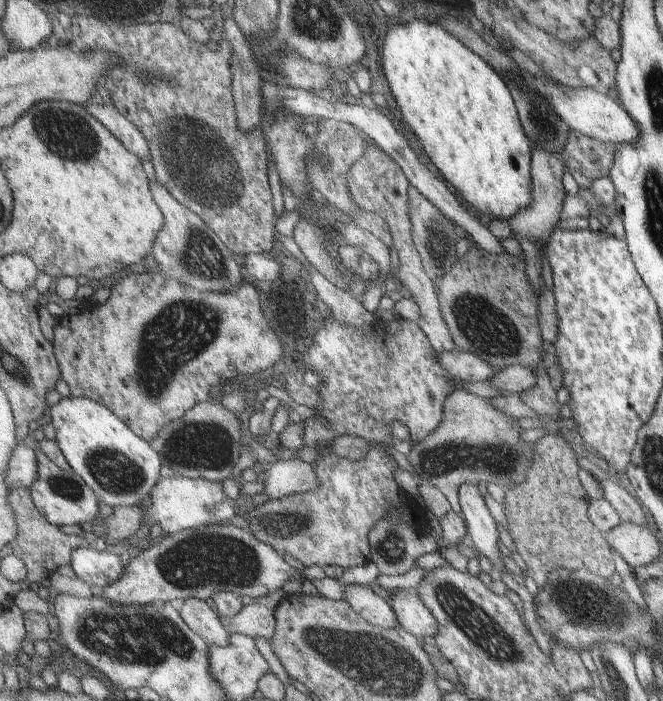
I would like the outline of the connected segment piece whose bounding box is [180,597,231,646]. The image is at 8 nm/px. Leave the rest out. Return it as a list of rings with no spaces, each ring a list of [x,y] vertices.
[[[197,597],[184,599],[180,615],[209,645],[225,646],[230,643],[231,633],[219,618],[221,614],[215,612],[203,599]]]

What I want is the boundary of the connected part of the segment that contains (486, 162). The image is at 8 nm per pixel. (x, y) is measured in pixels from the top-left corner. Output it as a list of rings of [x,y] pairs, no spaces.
[[[406,16],[405,20],[400,24],[389,27],[385,35],[385,40],[379,49],[382,66],[380,77],[386,79],[402,119],[409,126],[411,132],[413,132],[415,138],[419,141],[419,144],[421,144],[423,152],[427,154],[427,158],[437,168],[437,172],[443,176],[443,182],[447,186],[451,184],[459,192],[459,196],[463,198],[465,204],[469,204],[471,208],[475,208],[479,214],[493,216],[495,220],[508,221],[511,217],[516,217],[516,214],[520,213],[527,205],[530,205],[532,201],[532,176],[529,176],[529,142],[525,138],[512,93],[508,89],[507,84],[501,82],[501,78],[497,76],[497,72],[491,68],[491,65],[475,54],[473,50],[469,50],[449,30],[445,30],[445,28],[441,28],[436,24],[430,24],[423,19],[414,19],[410,16]]]

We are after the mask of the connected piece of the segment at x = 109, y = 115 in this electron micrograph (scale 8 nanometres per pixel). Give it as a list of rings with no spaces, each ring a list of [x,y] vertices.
[[[112,103],[92,104],[86,107],[91,110],[91,114],[95,118],[101,118],[101,122],[105,122],[105,126],[109,126],[109,130],[113,130],[113,134],[117,134],[117,138],[133,154],[139,158],[152,160],[152,150],[145,134],[124,114],[117,110],[117,107]]]

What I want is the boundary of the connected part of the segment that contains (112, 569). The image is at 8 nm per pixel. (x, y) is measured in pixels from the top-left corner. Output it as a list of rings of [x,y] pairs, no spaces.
[[[90,546],[79,547],[72,552],[71,566],[85,583],[103,589],[117,582],[125,568],[119,556]]]

